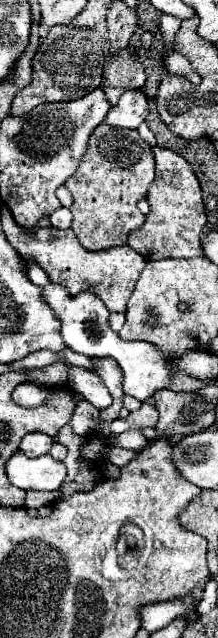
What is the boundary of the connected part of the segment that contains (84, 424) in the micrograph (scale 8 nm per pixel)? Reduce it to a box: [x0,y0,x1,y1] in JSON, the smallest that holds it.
[69,399,99,436]

